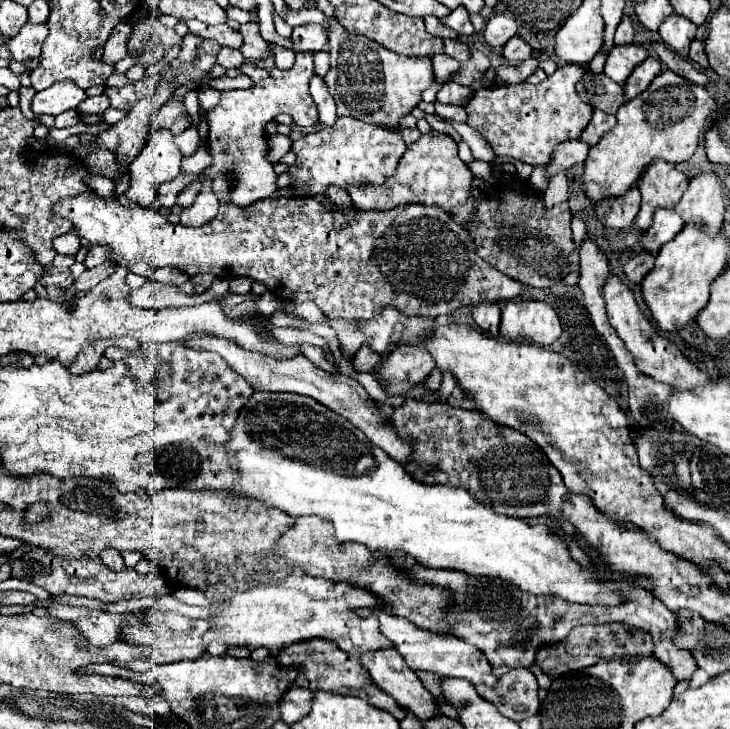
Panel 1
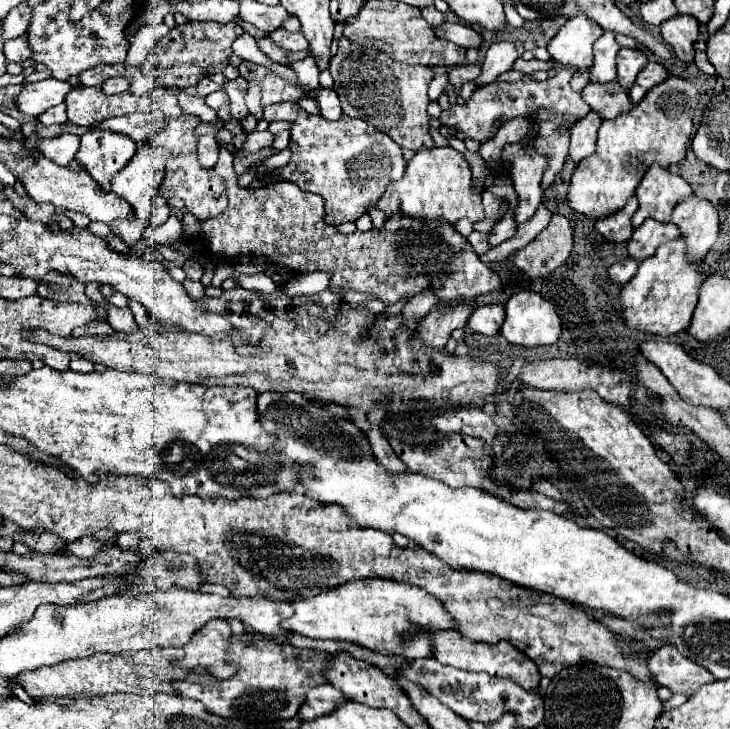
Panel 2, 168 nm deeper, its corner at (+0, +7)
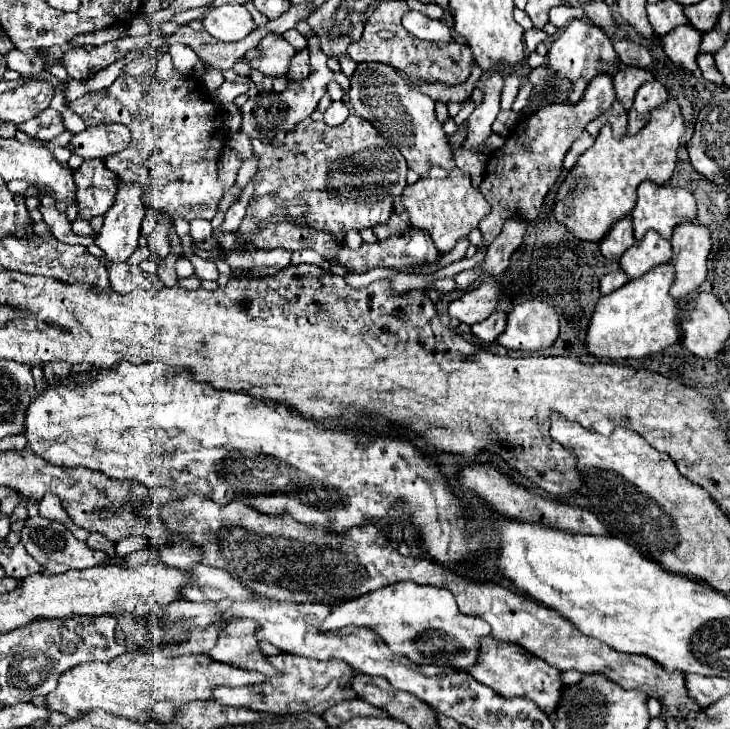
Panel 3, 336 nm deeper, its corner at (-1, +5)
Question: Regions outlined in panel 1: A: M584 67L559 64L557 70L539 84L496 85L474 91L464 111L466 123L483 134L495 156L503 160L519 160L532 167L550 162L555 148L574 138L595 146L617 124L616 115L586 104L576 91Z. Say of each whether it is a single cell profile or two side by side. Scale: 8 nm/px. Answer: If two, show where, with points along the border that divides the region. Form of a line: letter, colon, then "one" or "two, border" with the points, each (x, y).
A: two, border (594, 108), (589, 121), (578, 136), (579, 138)

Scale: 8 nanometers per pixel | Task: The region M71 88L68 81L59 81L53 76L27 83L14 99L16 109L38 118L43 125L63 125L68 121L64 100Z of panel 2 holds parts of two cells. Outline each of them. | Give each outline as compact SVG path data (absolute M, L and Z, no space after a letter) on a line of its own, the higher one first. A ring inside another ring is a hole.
M53 76L36 83L27 83L22 85L21 92L14 99L16 109L25 115L39 118L47 109L64 103L71 88L68 81L59 81Z
M61 103L60 105L55 105L44 113L39 115L39 121L43 123L43 125L63 125L63 123L67 123L68 115L66 113L66 105Z

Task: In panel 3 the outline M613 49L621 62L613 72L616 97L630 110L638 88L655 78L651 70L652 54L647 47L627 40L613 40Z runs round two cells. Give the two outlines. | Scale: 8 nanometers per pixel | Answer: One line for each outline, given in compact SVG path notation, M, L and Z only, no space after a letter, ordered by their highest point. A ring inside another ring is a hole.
M613 40L613 49L621 64L643 69L651 68L652 54L647 47L636 45L636 43L627 40Z
M619 64L619 68L613 72L613 75L617 100L624 104L626 110L631 109L638 88L655 78L651 68L643 69L623 64Z

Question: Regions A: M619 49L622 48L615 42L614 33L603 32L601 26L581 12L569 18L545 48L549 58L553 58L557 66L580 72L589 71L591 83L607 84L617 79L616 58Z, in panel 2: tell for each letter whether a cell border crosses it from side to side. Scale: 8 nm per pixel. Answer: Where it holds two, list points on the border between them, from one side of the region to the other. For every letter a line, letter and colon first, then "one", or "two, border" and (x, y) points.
A: two, border (603, 32), (591, 47), (593, 58), (588, 70)

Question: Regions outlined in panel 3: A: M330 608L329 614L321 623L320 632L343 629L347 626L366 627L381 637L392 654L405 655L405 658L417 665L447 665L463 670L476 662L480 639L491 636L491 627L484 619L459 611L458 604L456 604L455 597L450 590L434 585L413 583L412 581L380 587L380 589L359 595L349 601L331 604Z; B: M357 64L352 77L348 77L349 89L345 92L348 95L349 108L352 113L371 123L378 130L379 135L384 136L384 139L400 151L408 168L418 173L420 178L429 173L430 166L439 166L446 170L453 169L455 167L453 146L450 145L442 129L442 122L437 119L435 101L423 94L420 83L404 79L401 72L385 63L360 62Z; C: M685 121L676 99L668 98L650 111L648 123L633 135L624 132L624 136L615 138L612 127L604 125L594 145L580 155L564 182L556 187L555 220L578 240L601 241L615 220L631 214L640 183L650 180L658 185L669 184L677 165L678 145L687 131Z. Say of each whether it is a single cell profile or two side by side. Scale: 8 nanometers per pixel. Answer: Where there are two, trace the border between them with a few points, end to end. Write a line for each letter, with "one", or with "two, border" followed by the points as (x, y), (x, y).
A: one
B: one
C: one

